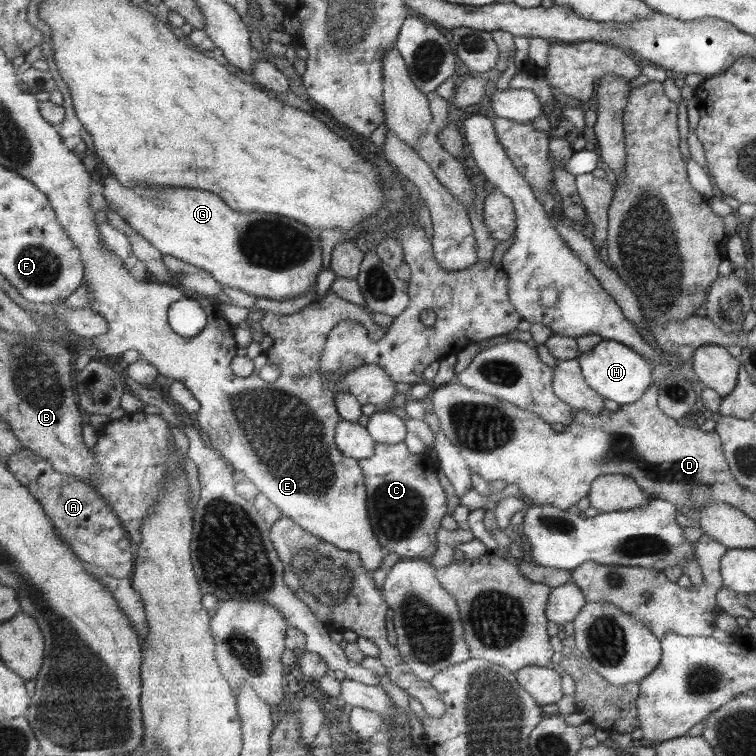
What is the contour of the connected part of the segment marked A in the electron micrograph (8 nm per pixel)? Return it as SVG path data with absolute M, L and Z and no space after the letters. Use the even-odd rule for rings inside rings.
M21 448L18 457L11 459L7 465L20 484L36 497L55 531L59 533L60 540L68 544L84 566L117 579L131 576L132 542L121 530L119 520L109 510L110 506L105 506L105 502L93 492L91 486L77 482L74 476L57 472L48 460L43 460L29 449Z

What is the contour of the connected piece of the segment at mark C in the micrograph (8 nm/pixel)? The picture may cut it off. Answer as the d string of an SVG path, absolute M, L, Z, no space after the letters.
M401 441L397 444L376 443L373 454L358 461L363 470L372 531L380 545L400 559L431 561L435 550L435 528L439 526L441 516L447 512L445 492L436 475L431 473L425 476L427 470L434 470L434 467L423 468L426 459L424 452L407 452Z

